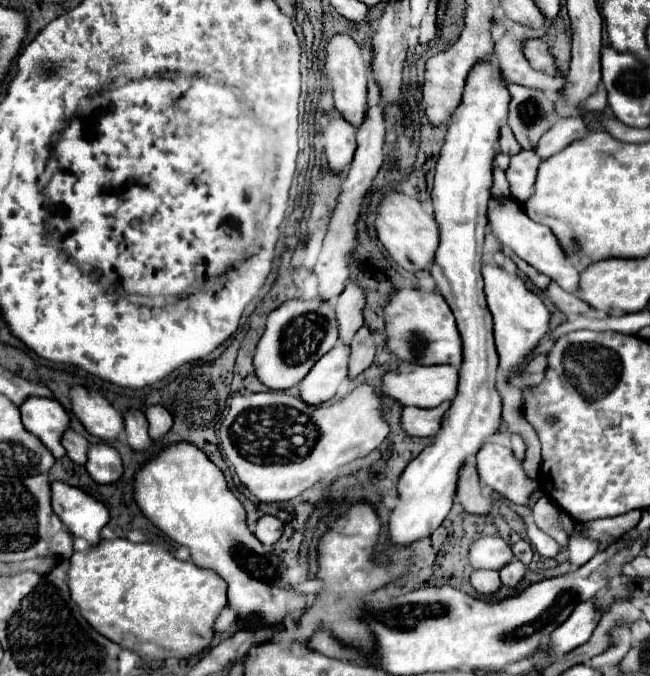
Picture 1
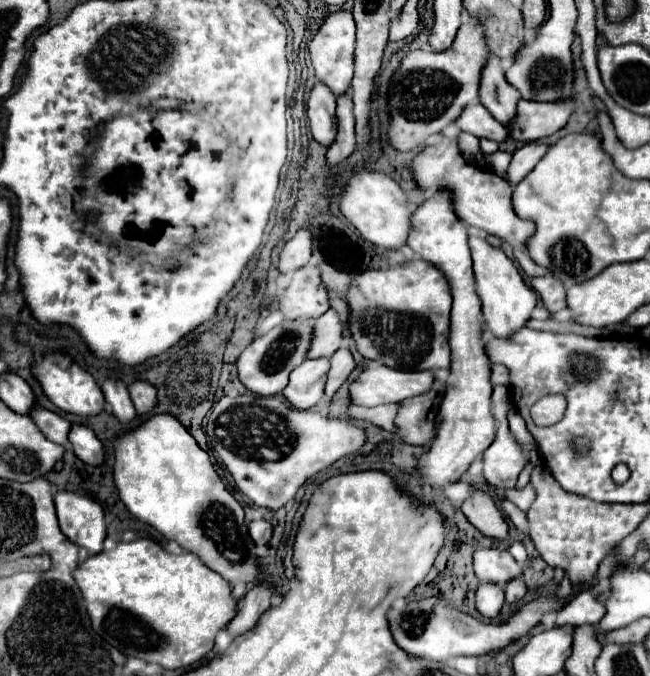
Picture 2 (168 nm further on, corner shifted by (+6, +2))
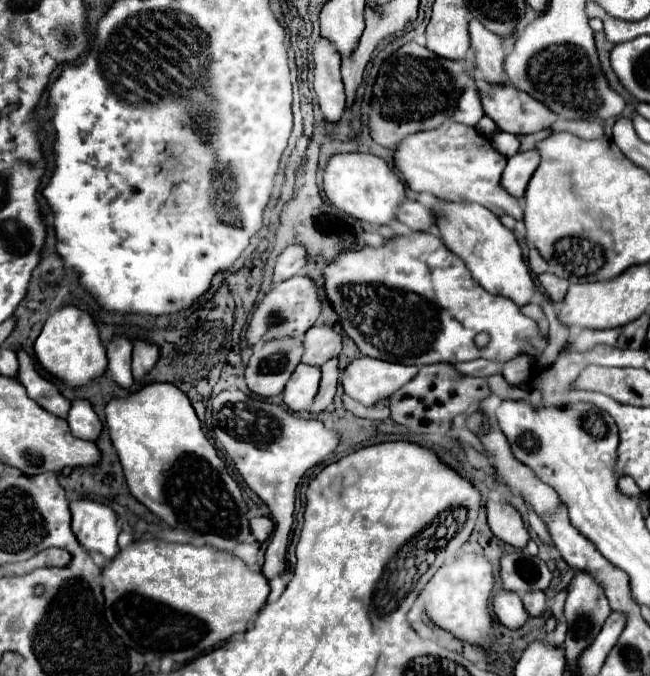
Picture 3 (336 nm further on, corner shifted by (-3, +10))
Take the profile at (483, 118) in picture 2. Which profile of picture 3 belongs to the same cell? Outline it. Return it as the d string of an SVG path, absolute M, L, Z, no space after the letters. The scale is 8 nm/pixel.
M466 85L460 101L458 101L458 109L454 111L452 119L458 121L458 123L464 123L464 125L476 125L482 117L482 103L478 101L478 91L474 85Z

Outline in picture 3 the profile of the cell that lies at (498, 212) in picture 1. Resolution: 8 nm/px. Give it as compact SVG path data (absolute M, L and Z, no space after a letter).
M446 121L438 129L408 135L394 147L394 167L402 173L412 191L428 191L446 201L474 201L498 217L508 213L514 219L522 219L520 203L500 185L506 157L500 155L490 145L490 139L474 127Z

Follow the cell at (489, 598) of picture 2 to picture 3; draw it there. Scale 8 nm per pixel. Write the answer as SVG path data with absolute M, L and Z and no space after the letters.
M506 593L494 597L494 613L498 621L508 629L520 629L528 621L528 613L522 605L522 599L518 593Z

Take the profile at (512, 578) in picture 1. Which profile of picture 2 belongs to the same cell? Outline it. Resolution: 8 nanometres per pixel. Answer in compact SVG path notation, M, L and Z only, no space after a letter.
M515 577L515 579L505 583L505 601L507 603L515 603L515 601L519 601L525 595L525 591L527 591L527 587L525 587L523 579Z

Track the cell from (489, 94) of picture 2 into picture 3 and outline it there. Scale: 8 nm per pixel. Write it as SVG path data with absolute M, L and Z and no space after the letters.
M470 19L468 23L470 33L470 47L474 51L474 61L478 73L484 75L486 81L504 83L504 47L502 39L494 33L490 33L480 21Z

